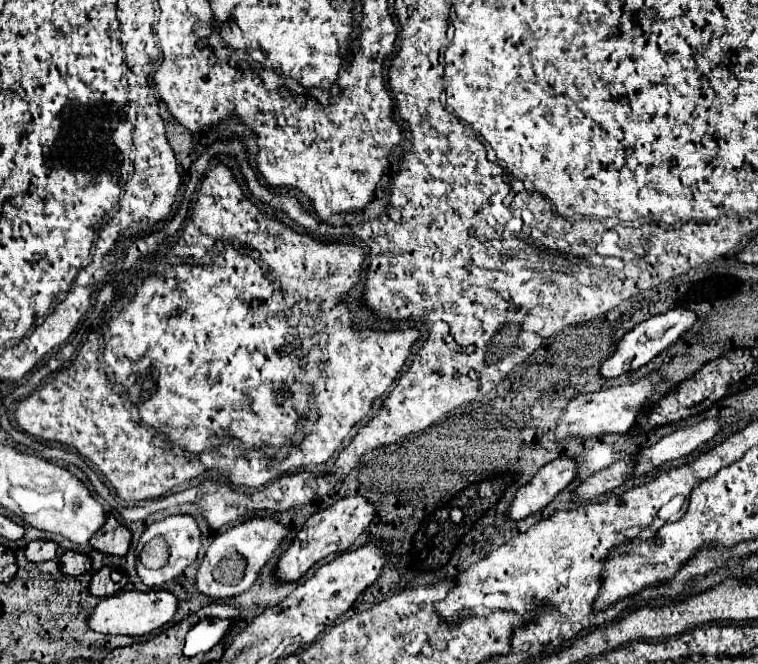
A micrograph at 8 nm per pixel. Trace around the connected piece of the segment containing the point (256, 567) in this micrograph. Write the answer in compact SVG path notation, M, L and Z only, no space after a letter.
M252 518L216 536L210 548L206 550L202 564L198 566L196 572L198 592L218 600L246 592L256 582L262 566L268 562L274 550L284 542L284 538L286 538L286 528L272 518Z

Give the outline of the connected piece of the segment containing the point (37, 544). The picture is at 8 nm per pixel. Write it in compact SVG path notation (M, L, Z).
M34 540L34 542L28 542L26 544L26 558L34 564L40 564L40 562L48 562L56 556L56 548L58 544L54 542L48 542L48 540Z

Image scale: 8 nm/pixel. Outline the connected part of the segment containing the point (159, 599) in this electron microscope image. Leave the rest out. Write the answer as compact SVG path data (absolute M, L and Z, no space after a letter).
M160 590L160 592L118 592L116 596L104 598L98 602L94 612L88 618L88 628L98 634L122 634L122 636L144 636L150 634L164 624L168 624L178 608L178 600L174 594Z

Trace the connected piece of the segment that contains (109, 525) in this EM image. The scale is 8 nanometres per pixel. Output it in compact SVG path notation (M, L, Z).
M108 514L104 526L90 538L90 546L108 556L126 556L130 548L130 540L132 540L130 530L120 526L116 518Z

